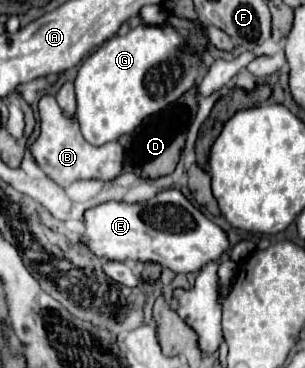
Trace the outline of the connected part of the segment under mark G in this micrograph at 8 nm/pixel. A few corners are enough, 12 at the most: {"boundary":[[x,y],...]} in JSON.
{"boundary":[[169,25],[107,39],[79,67],[77,119],[117,141],[209,67]]}

